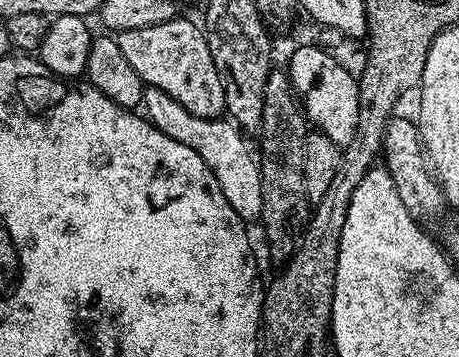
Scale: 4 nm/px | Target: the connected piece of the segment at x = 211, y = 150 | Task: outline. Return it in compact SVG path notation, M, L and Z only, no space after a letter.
M146 86L142 106L145 115L157 130L191 148L215 175L220 190L227 198L227 203L240 212L244 207L253 207L259 213L262 209L262 175L258 158L247 145L242 130L229 119L207 118L191 115L178 100L172 99L165 91L153 86Z

